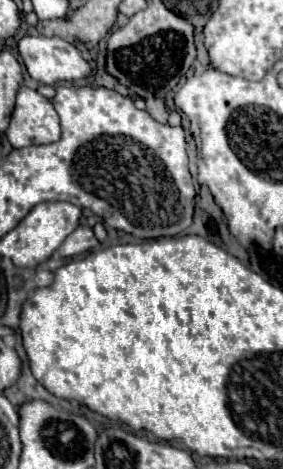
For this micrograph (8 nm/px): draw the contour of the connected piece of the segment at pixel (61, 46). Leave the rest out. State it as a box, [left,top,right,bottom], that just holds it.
[18,36,90,86]

